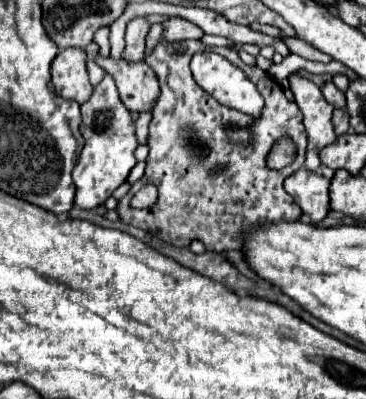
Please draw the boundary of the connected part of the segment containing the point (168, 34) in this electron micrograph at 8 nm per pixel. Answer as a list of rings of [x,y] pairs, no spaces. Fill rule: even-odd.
[[[178,16],[168,18],[163,24],[162,38],[168,40],[168,42],[202,38],[202,36],[204,36],[204,32],[202,32],[196,24],[188,22],[188,20],[184,20],[184,18],[178,18]]]

